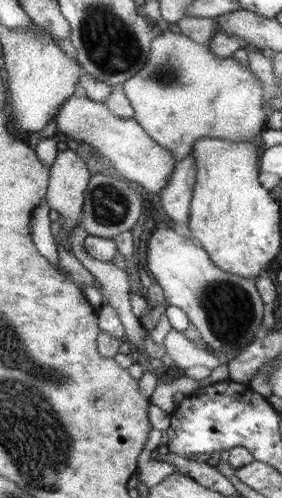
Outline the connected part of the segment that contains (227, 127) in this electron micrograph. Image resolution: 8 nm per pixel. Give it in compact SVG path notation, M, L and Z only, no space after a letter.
M166 30L154 37L146 63L134 76L124 80L120 88L134 111L132 118L154 142L170 151L174 162L188 155L193 142L200 138L247 142L266 127L261 84L248 65L238 63L233 57L218 57L207 45L195 43L182 33Z

